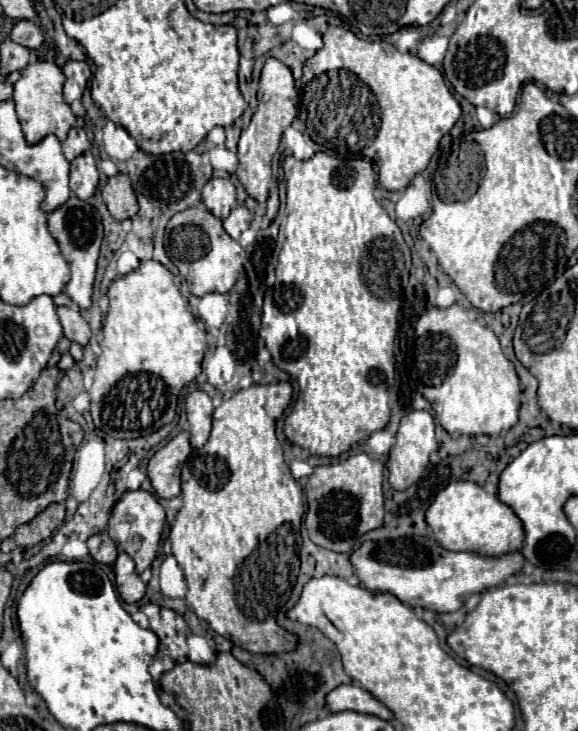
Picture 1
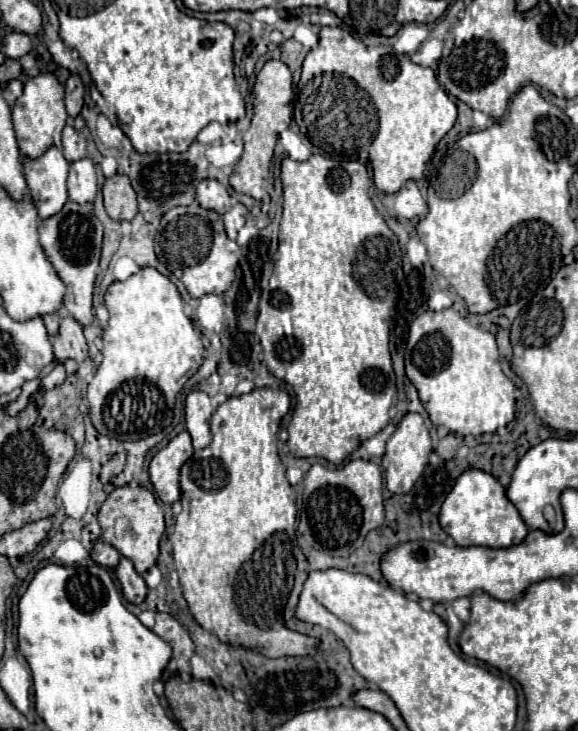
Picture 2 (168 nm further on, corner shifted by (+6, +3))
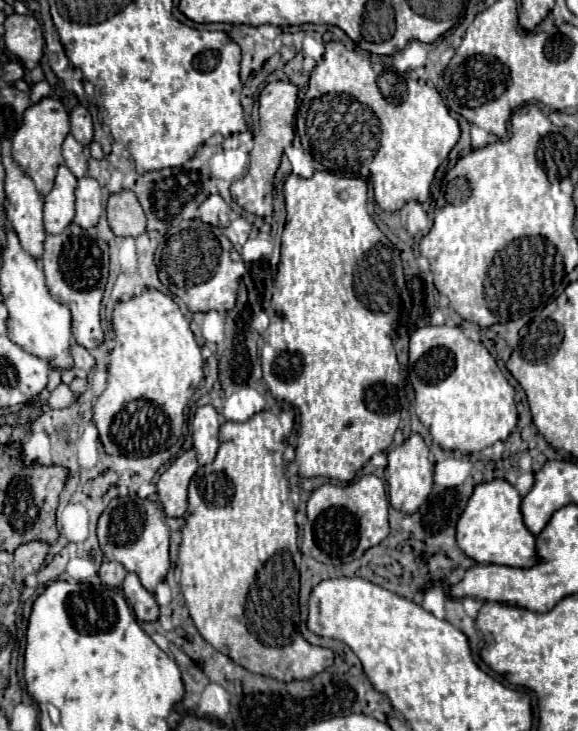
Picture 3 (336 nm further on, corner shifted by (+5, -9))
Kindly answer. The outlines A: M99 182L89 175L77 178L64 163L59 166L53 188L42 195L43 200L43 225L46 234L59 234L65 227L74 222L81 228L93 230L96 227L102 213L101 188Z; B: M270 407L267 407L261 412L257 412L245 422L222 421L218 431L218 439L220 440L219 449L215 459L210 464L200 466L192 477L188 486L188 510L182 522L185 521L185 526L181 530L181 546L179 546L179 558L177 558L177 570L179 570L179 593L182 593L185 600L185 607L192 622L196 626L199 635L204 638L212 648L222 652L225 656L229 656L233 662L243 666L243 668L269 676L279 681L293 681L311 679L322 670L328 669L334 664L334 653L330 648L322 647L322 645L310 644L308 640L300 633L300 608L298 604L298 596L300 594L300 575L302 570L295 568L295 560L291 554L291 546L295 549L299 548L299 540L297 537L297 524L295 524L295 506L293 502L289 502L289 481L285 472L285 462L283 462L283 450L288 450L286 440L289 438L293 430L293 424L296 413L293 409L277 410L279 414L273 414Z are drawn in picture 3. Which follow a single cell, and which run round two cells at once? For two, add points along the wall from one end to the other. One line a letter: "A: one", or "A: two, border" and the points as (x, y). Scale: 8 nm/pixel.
A: two, border (78, 178), (73, 192), (73, 221)
B: one

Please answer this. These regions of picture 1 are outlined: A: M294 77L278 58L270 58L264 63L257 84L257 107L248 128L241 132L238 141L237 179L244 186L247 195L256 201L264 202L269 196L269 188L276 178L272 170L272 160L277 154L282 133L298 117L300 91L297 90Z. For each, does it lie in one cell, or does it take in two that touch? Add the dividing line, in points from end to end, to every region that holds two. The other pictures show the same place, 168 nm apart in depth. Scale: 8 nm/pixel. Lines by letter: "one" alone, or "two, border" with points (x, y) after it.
A: one

